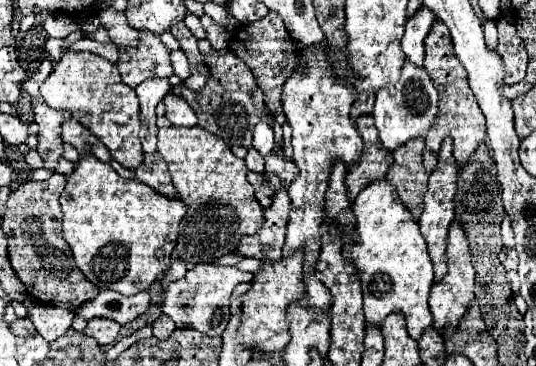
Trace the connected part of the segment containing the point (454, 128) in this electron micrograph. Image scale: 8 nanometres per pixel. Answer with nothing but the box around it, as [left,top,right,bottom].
[424,21,486,171]

